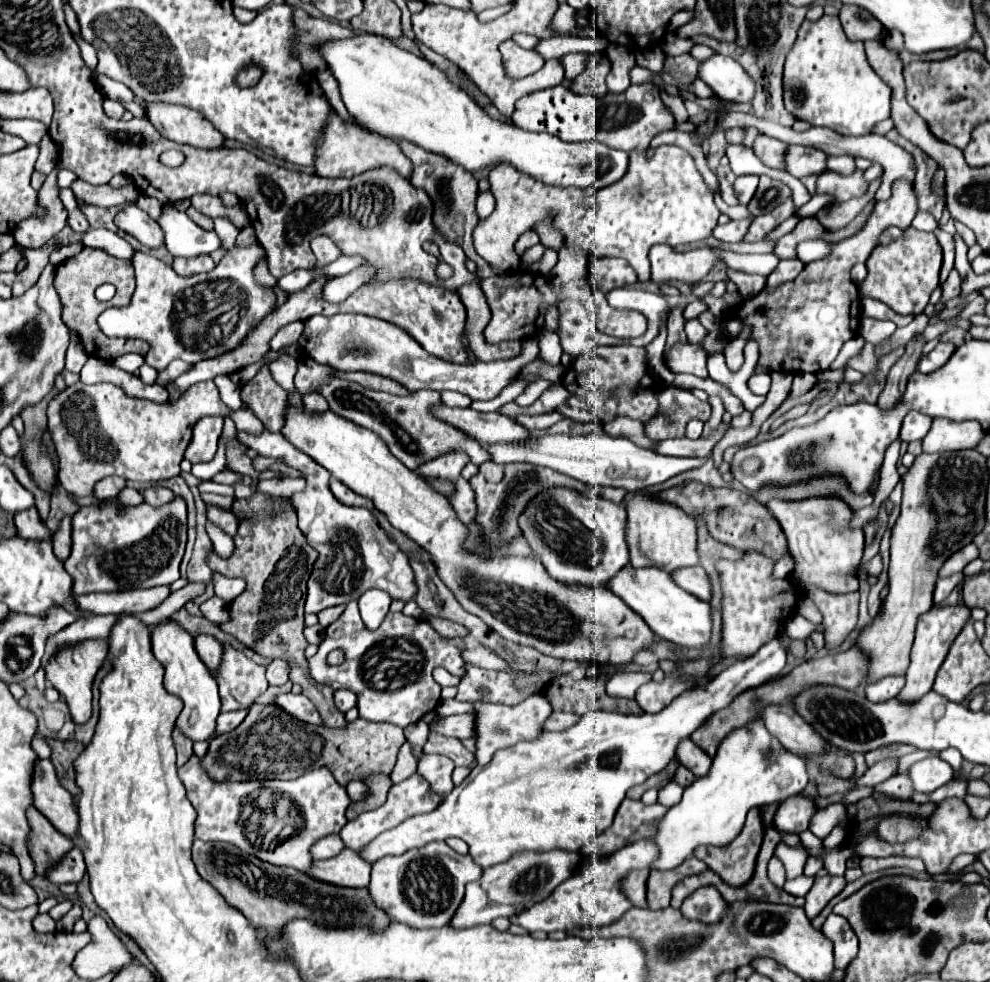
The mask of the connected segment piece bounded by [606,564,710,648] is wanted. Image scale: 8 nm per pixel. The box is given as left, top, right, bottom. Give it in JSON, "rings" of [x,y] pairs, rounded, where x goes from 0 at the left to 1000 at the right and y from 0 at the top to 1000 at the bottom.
{"rings":[[[634,574],[628,578],[628,582],[624,582],[624,587],[612,593],[612,599],[620,603],[630,615],[634,615],[644,627],[648,627],[663,648],[701,660],[717,652],[717,617],[711,611],[693,605],[667,578],[640,578]]]}

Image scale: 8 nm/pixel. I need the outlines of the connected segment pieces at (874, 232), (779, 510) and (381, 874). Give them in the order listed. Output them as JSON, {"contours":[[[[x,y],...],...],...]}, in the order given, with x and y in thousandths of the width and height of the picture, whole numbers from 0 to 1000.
{"contours":[[[[915,183],[903,185],[899,204],[883,208],[877,226],[869,236],[848,246],[842,246],[838,259],[832,261],[830,265],[814,269],[812,275],[804,281],[804,285],[788,289],[786,293],[782,293],[782,297],[776,297],[772,293],[768,299],[754,303],[747,312],[743,312],[743,316],[737,318],[735,324],[766,334],[766,342],[762,342],[768,356],[766,373],[778,379],[790,377],[798,381],[804,379],[824,381],[836,377],[842,365],[846,363],[851,350],[863,344],[863,340],[867,338],[869,299],[867,291],[859,283],[861,271],[877,265],[879,255],[887,251],[887,240],[897,230],[907,230],[909,234],[915,234],[925,216],[927,216],[927,200],[921,187]]],[[[820,507],[810,511],[778,509],[776,517],[780,525],[784,525],[786,534],[790,534],[796,560],[804,572],[804,585],[810,593],[830,599],[838,605],[855,605],[867,601],[863,578],[869,574],[873,564],[873,542],[857,538],[861,519],[853,511],[838,507]]],[[[434,857],[426,864],[408,868],[406,872],[384,874],[376,882],[372,900],[374,914],[386,925],[394,937],[410,939],[418,945],[446,945],[463,927],[469,912],[469,902],[487,892],[487,884],[475,872],[465,872],[451,857]]]]}

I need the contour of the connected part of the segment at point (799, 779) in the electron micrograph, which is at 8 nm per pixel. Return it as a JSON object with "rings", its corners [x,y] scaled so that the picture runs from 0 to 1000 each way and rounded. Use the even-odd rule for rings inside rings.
{"rings":[[[768,733],[737,745],[727,758],[717,786],[695,800],[689,815],[661,841],[663,847],[659,855],[665,859],[665,876],[657,884],[677,886],[697,874],[705,862],[731,862],[739,857],[745,847],[749,847],[758,823],[776,821],[796,811],[810,809],[816,796],[818,788],[814,786],[814,778],[790,762]],[[776,766],[780,766],[780,772],[774,772]]]}

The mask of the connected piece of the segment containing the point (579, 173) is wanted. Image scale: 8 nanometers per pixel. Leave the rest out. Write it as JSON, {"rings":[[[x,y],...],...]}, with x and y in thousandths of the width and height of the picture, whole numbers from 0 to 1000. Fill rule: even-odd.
{"rings":[[[360,35],[349,41],[331,41],[321,47],[325,61],[329,63],[333,75],[341,84],[341,92],[345,104],[356,118],[358,124],[370,128],[376,134],[386,134],[398,143],[414,143],[432,155],[442,155],[461,167],[469,169],[473,175],[493,173],[505,165],[513,165],[529,177],[556,187],[556,189],[582,189],[582,191],[610,191],[624,185],[634,173],[634,157],[624,155],[600,145],[568,145],[562,138],[549,134],[533,134],[519,126],[509,126],[505,122],[497,122],[471,94],[463,92],[448,73],[444,73],[438,65],[428,61],[426,57],[414,55],[394,43],[388,37],[380,35]]]}

